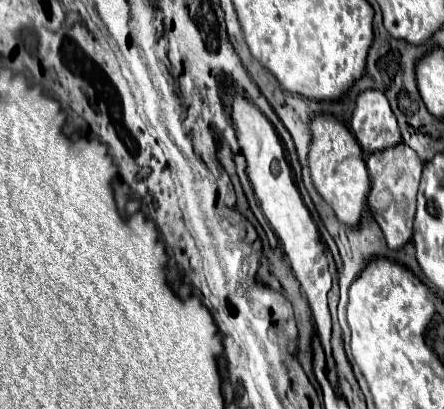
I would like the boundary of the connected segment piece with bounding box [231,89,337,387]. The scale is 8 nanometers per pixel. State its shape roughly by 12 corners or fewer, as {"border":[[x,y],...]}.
{"border":[[235,89],[231,119],[247,177],[317,323],[327,377],[325,247],[281,139]]}

